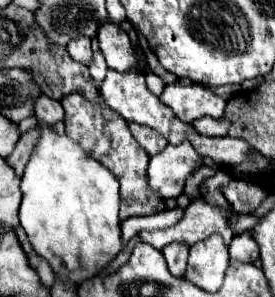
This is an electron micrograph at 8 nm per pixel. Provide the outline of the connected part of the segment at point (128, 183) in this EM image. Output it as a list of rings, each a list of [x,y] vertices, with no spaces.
[[[68,94],[60,102],[66,110],[66,120],[64,120],[66,136],[72,138],[76,144],[80,144],[88,156],[102,162],[118,178],[120,196],[122,196],[120,218],[126,220],[130,216],[156,214],[166,210],[164,198],[156,196],[148,186],[148,176],[146,176],[148,154],[144,152],[144,148],[140,148],[140,144],[136,144],[136,138],[132,136],[128,122],[118,112],[108,108],[102,98],[98,98],[96,102],[90,102],[80,94]]]

